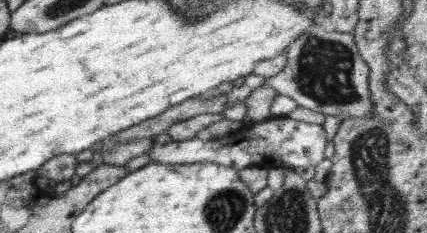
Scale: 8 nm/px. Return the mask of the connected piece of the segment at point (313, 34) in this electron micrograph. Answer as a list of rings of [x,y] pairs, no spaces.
[[[312,23],[300,38],[286,48],[284,69],[265,79],[264,85],[280,95],[291,97],[298,106],[335,116],[340,121],[348,117],[374,117],[374,104],[369,92],[369,67],[360,58],[351,34],[332,31],[325,23]]]

